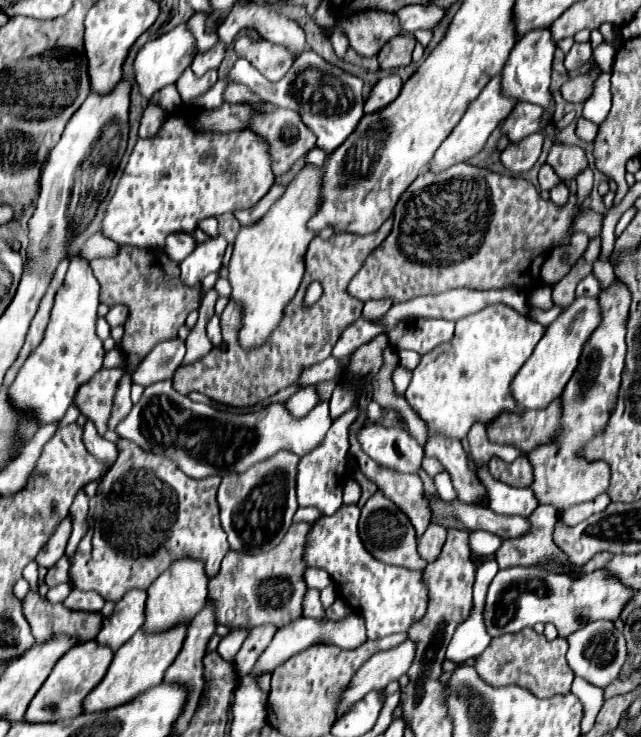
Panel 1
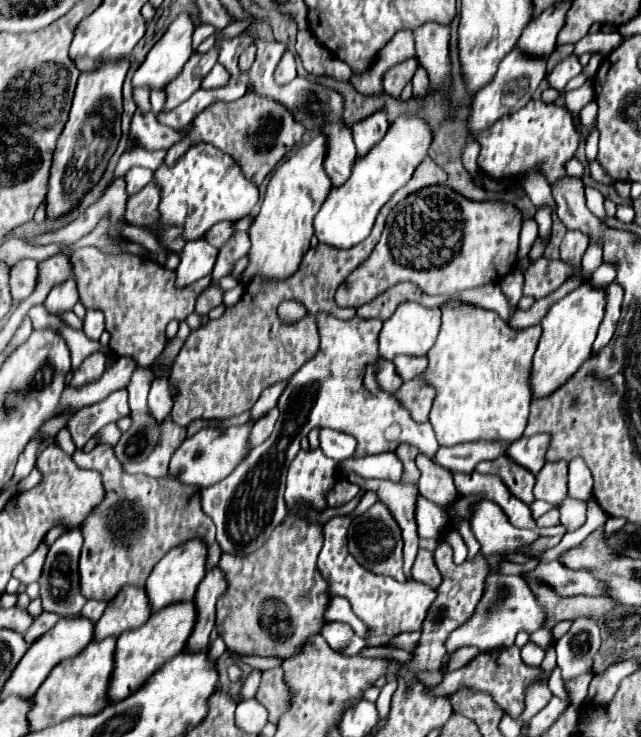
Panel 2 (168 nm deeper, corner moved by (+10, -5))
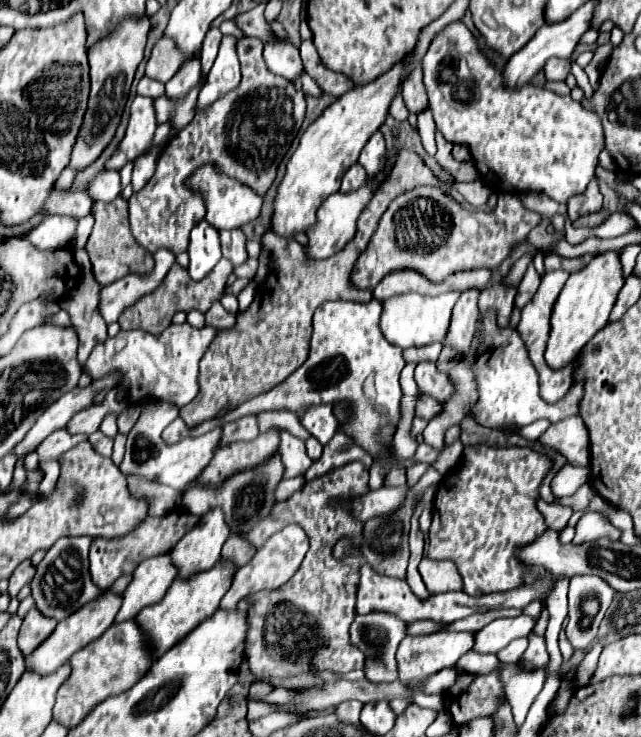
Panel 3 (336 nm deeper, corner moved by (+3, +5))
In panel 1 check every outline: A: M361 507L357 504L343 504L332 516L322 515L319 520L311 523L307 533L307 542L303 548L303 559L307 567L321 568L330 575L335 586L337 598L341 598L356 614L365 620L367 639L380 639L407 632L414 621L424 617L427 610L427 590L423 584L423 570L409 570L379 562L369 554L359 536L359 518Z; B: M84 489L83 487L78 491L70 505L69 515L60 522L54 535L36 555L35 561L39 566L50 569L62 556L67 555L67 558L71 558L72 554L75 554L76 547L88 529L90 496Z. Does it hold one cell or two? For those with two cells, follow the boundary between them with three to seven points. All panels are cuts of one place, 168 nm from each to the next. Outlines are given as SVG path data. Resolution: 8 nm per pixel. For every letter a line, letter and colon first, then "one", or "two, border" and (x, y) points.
A: one
B: two, border (70, 514), (72, 529), (64, 547), (65, 554)

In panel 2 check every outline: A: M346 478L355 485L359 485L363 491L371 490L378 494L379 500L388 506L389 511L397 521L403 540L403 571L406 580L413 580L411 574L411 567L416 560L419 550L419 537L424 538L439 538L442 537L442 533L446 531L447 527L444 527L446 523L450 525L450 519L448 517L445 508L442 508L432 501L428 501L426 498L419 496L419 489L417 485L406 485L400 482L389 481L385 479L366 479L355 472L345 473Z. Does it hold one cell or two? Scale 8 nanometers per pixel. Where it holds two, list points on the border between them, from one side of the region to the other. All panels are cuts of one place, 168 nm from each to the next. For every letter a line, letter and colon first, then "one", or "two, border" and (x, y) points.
A: two, border (418, 495), (414, 516), (419, 536)

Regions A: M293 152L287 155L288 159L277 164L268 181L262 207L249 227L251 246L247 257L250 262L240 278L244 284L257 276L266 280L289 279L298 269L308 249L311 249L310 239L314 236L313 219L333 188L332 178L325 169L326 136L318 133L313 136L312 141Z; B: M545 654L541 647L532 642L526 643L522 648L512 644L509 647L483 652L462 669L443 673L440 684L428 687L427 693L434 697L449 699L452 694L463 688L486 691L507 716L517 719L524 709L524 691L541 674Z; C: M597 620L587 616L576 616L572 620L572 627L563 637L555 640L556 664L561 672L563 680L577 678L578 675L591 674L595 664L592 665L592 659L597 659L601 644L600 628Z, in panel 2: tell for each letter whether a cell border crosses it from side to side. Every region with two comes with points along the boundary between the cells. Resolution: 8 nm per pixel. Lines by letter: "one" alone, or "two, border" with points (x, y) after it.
A: one
B: two, border (520, 648), (520, 658), (529, 666), (540, 668)
C: one

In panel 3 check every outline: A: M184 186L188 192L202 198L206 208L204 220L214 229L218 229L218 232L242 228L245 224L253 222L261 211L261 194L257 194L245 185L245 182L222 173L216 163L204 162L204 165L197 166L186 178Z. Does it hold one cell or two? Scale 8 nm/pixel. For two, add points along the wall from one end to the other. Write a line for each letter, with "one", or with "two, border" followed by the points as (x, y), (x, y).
A: one

